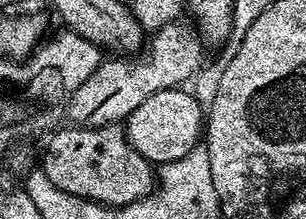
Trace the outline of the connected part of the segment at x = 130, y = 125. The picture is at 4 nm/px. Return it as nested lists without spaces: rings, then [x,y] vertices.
[[[178,87],[159,91],[155,95],[151,95],[151,99],[143,99],[143,103],[139,103],[139,107],[135,107],[135,111],[131,111],[131,115],[123,122],[125,138],[129,141],[129,145],[135,147],[135,151],[139,151],[139,155],[143,155],[148,161],[153,162],[154,166],[160,167],[175,159],[181,159],[183,155],[187,155],[187,151],[194,149],[202,140],[203,105],[200,105],[187,90],[188,88]]]

